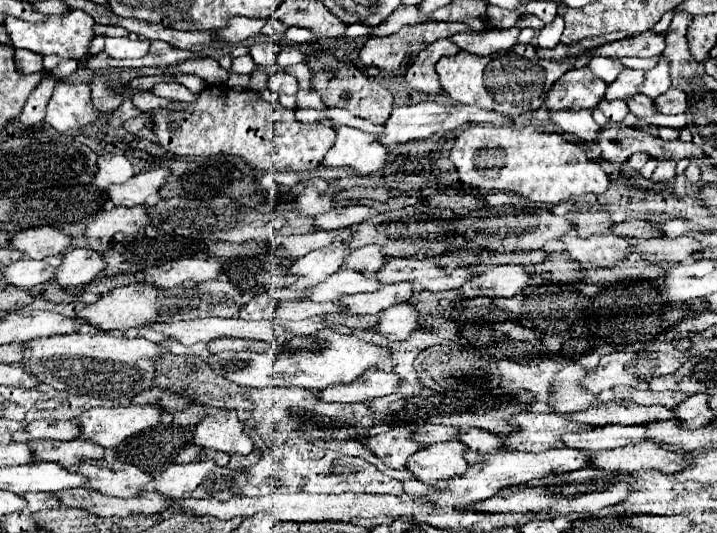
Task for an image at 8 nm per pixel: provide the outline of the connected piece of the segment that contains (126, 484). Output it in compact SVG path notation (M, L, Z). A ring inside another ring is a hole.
M83 461L79 465L69 467L69 471L81 473L83 477L87 477L87 483L85 483L87 489L99 491L107 497L119 497L119 499L139 495L141 485L145 485L145 481L151 481L151 475L143 473L135 465L125 465L123 471L111 471L107 467L99 467L93 461Z

